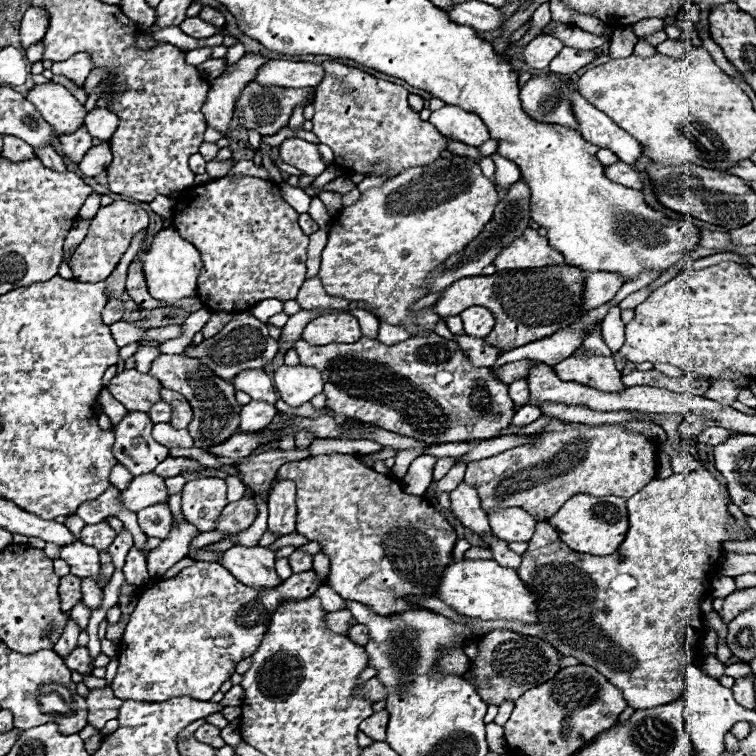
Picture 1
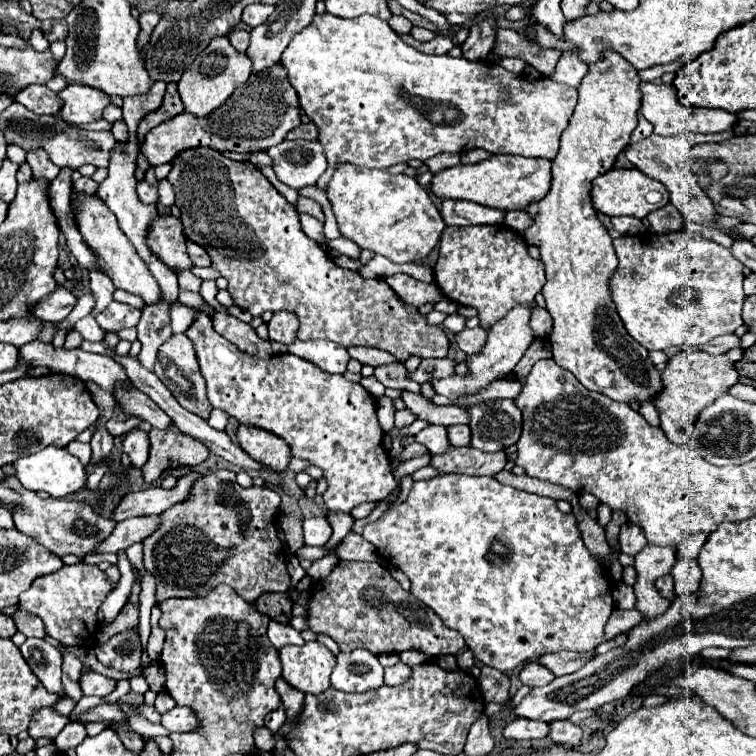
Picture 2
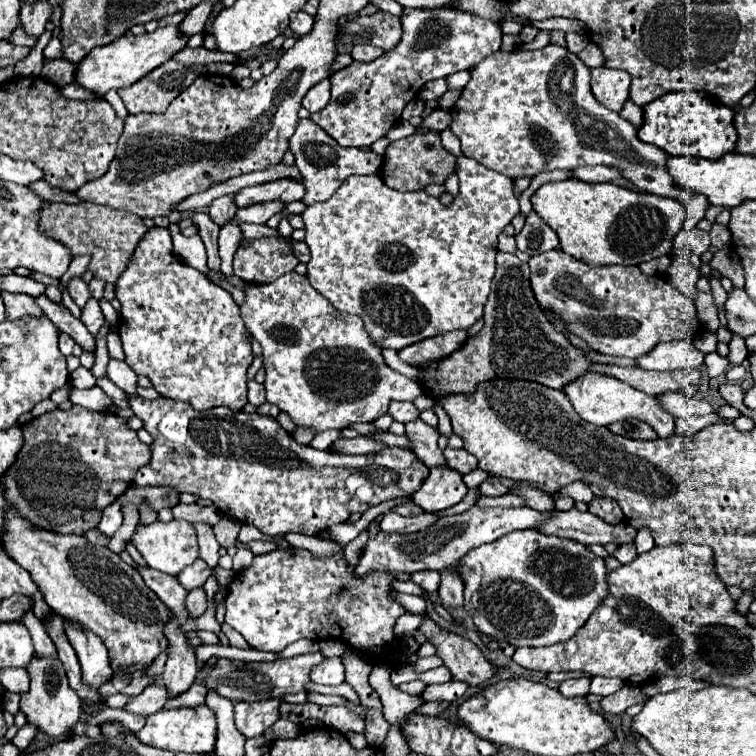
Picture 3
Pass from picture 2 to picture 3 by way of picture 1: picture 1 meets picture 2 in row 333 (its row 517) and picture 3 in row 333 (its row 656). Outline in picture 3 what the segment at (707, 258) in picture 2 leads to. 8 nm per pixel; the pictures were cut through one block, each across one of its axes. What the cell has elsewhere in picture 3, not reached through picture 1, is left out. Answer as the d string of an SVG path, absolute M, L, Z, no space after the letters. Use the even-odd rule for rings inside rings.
M550 250L544 254L536 254L528 260L530 266L530 282L536 294L536 300L542 308L550 308L556 316L560 316L568 330L588 342L590 348L612 354L612 356L628 356L640 358L648 354L656 344L694 338L700 332L700 322L696 316L694 298L684 296L678 288L674 288L664 276L646 276L640 272L638 266L604 266L604 268L590 268L588 264L574 260L562 250ZM582 294L590 298L582 300Z

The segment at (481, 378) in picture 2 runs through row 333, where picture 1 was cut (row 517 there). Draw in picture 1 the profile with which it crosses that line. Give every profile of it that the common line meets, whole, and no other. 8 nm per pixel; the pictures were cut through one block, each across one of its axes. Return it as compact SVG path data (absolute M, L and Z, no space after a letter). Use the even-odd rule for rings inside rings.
M504 508L488 514L492 534L506 542L528 542L534 534L536 520L522 508Z

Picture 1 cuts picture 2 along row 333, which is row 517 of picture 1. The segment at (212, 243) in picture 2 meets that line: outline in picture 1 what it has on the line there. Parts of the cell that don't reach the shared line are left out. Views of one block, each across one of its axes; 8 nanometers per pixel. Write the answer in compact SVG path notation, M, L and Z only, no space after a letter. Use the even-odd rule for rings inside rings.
M332 452L310 456L298 462L288 462L280 466L280 476L296 484L296 532L310 542L320 542L322 554L326 554L330 560L328 586L344 600L366 604L378 614L394 614L394 610L402 612L412 608L412 604L402 600L402 596L424 596L434 590L442 570L452 560L456 532L442 516L442 512L430 506L428 500L424 500L422 496L406 494L394 478L376 472L352 454Z

